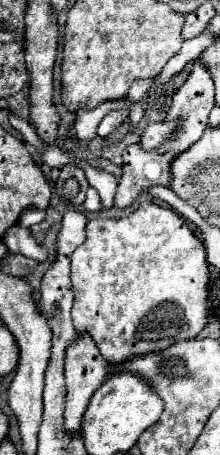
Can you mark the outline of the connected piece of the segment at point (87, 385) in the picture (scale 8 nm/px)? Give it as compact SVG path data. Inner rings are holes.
M80 334L74 342L68 344L64 376L66 376L66 388L68 388L66 390L66 410L64 410L64 428L66 428L66 434L68 432L70 434L78 434L84 410L86 410L86 406L90 402L90 396L108 378L108 362L100 356L94 340L88 334Z

